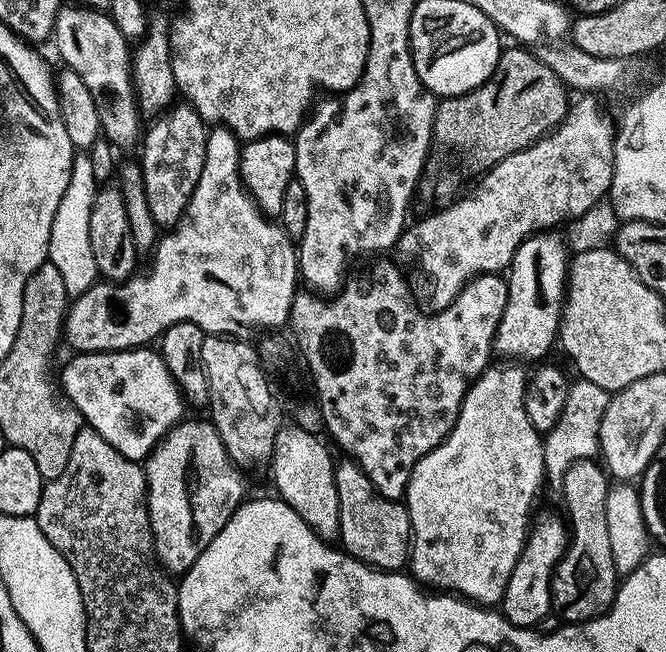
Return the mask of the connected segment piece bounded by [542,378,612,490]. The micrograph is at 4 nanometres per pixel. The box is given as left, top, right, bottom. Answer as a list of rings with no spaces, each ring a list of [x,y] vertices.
[[[578,378],[568,389],[567,404],[563,407],[563,414],[559,422],[543,439],[543,462],[547,485],[554,490],[561,489],[565,471],[571,464],[581,459],[595,459],[599,453],[599,424],[608,409],[611,393],[595,385],[589,380]]]

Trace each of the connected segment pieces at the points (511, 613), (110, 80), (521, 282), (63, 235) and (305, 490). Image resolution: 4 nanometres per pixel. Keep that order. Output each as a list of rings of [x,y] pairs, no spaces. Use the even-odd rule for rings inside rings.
[[[540,520],[531,525],[502,601],[502,615],[516,628],[535,629],[552,612],[552,575],[566,551],[566,526],[564,522],[563,524],[558,520]]]
[[[83,6],[61,7],[56,16],[55,44],[66,62],[66,68],[76,72],[90,92],[94,106],[97,107],[100,127],[108,143],[117,149],[135,149],[142,140],[142,113],[136,88],[132,85],[132,52],[129,40],[122,34],[122,30],[118,30],[118,26],[114,26],[111,15],[104,10]]]
[[[548,230],[543,234],[529,236],[518,246],[518,250],[512,259],[511,268],[507,269],[508,301],[506,310],[502,316],[502,322],[498,324],[496,331],[495,351],[500,352],[512,362],[524,362],[520,360],[543,361],[552,344],[557,343],[560,334],[560,318],[564,315],[564,302],[568,287],[568,269],[570,267],[570,251],[564,245],[564,240],[559,236],[559,231]]]
[[[73,155],[70,186],[66,186],[66,194],[62,194],[62,202],[58,202],[58,214],[54,214],[54,226],[50,226],[48,260],[58,266],[66,290],[76,298],[90,290],[98,280],[94,250],[90,250],[90,212],[97,191],[98,181],[94,178],[91,155]]]
[[[295,426],[281,427],[276,435],[276,446],[272,451],[270,469],[276,479],[279,499],[297,512],[325,542],[337,539],[340,531],[340,507],[336,485],[337,465],[332,465],[329,445],[320,441],[315,432],[307,432]],[[328,447],[328,448],[327,448]]]

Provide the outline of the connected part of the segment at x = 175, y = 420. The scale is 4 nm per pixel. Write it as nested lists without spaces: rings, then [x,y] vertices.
[[[145,346],[126,352],[81,352],[73,357],[58,376],[63,395],[80,411],[85,425],[126,459],[147,460],[156,445],[185,419],[185,397],[159,351]]]

